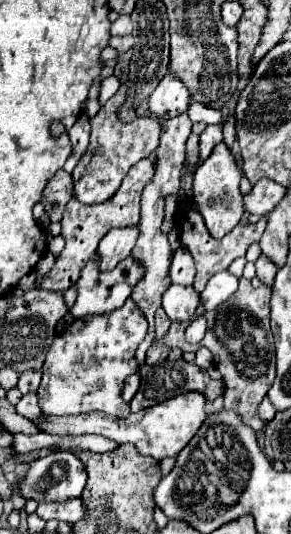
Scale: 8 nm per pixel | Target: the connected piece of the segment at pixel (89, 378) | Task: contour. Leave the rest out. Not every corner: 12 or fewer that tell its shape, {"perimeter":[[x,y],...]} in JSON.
{"perimeter":[[129,297],[51,343],[47,415],[127,417],[147,319]]}

